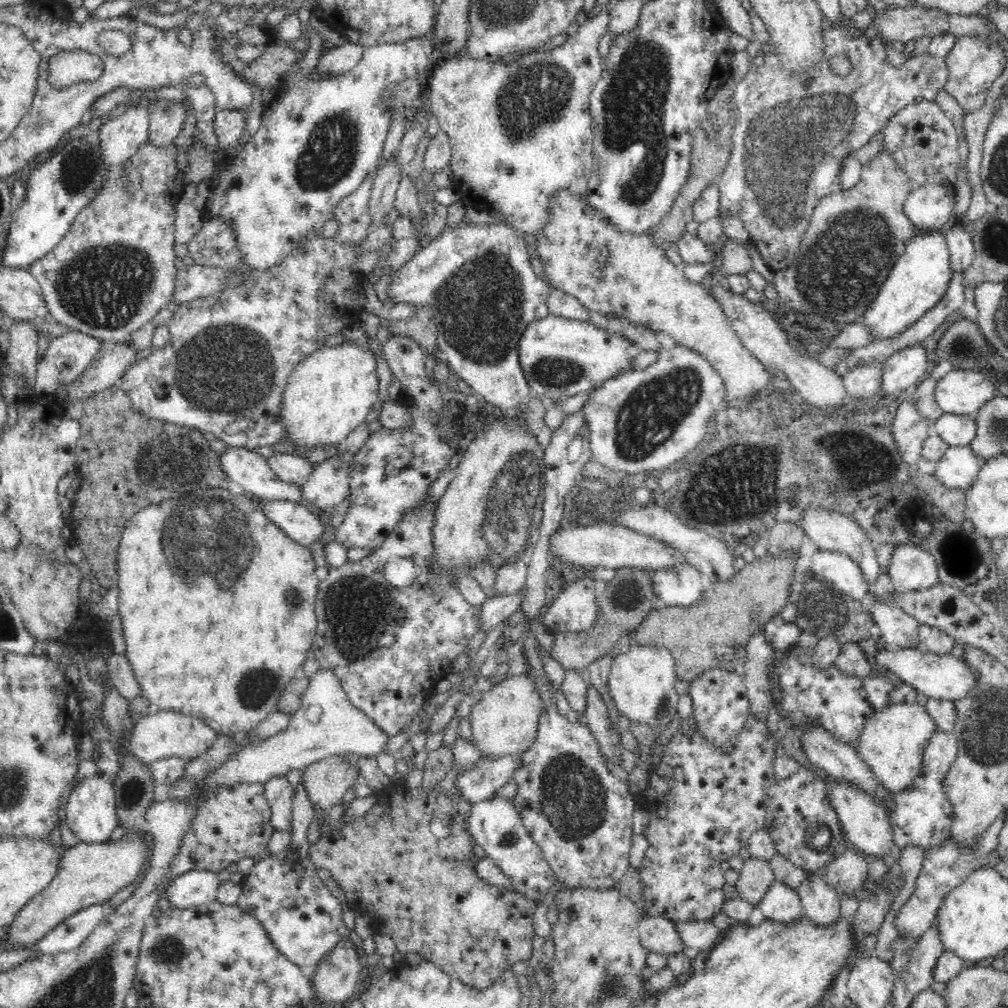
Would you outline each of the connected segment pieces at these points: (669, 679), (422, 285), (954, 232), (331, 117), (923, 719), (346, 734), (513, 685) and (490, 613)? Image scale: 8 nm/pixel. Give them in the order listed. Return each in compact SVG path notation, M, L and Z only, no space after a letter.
M632 644L628 652L615 655L608 679L608 694L613 697L620 715L632 722L647 724L650 728L665 730L677 713L678 693L674 688L677 680L672 653L662 646L640 646Z
M462 222L455 229L443 230L436 240L418 251L395 273L387 299L393 306L396 303L408 303L432 308L433 322L437 325L437 348L446 363L457 370L458 377L478 396L500 406L510 416L519 414L521 418L526 418L527 428L545 449L552 440L553 432L544 421L546 410L542 401L531 394L526 382L524 370L519 363L518 343L532 321L549 315L546 300L552 288L534 274L530 263L532 256L528 255L527 246L528 242L522 232L504 222L486 226Z
M953 222L944 230L944 234L950 251L951 271L963 272L974 260L973 238L967 230Z
M426 37L416 38L408 42L402 43L385 43L382 45L375 45L366 47L364 49L362 58L358 61L358 64L354 66L350 72L342 74L342 76L331 76L331 74L324 74L319 76L315 74L313 70L301 70L297 66L293 65L292 74L285 78L285 94L280 98L278 107L274 111L271 111L268 115L263 116L262 122L258 131L247 142L243 149L235 156L228 164L224 164L220 168L222 172L222 182L217 181L213 188L213 196L208 206L208 216L222 217L224 221L228 221L234 229L234 237L236 238L240 255L242 255L242 261L246 265L264 271L265 269L272 268L280 264L294 248L298 248L298 245L302 240L306 240L310 233L318 233L322 226L326 224L326 221L333 217L334 210L336 210L337 204L348 194L353 193L359 188L362 181L371 181L374 174L377 172L377 164L382 156L384 143L388 134L388 127L390 126L390 116L393 115L394 109L388 109L384 102L389 100L389 96L392 92L396 92L393 88L396 84L402 84L402 82L408 79L424 79L424 72L430 65L432 52L434 52L434 44L428 41Z
M917 702L889 704L869 718L854 748L858 756L870 765L875 779L892 793L897 793L909 789L921 773L925 746L936 732L938 727L924 706Z
M320 670L309 679L302 704L291 716L289 726L277 735L244 746L217 769L209 772L203 778L199 790L234 786L238 782L264 784L272 776L284 776L290 770L300 771L300 768L306 768L328 756L346 754L376 757L382 752L389 736L361 710L352 706L338 677L332 671Z
M508 675L505 679L495 681L494 686L483 693L473 706L464 733L471 739L470 743L473 742L472 747L480 757L520 755L537 739L543 706L542 697L527 675Z
M525 590L518 595L498 595L488 598L481 605L478 631L490 632L490 630L494 630L496 626L502 624L502 622L506 622L508 616L521 608L521 602L524 596L526 596Z

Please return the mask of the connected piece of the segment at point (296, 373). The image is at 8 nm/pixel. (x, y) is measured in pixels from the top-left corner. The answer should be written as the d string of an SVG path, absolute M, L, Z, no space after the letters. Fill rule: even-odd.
M344 343L316 350L308 358L302 359L288 377L281 404L281 423L285 426L290 443L304 448L336 447L343 445L347 436L356 430L370 414L374 402L378 400L378 374L376 354L369 348Z

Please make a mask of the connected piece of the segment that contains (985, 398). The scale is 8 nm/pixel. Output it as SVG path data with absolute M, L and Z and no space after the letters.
M955 368L940 377L934 398L946 414L973 415L998 395L998 387L991 374Z

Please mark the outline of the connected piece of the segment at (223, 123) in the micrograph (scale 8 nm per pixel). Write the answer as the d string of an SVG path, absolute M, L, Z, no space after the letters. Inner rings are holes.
M220 110L214 120L214 131L218 135L219 148L234 147L242 138L246 128L247 110Z

